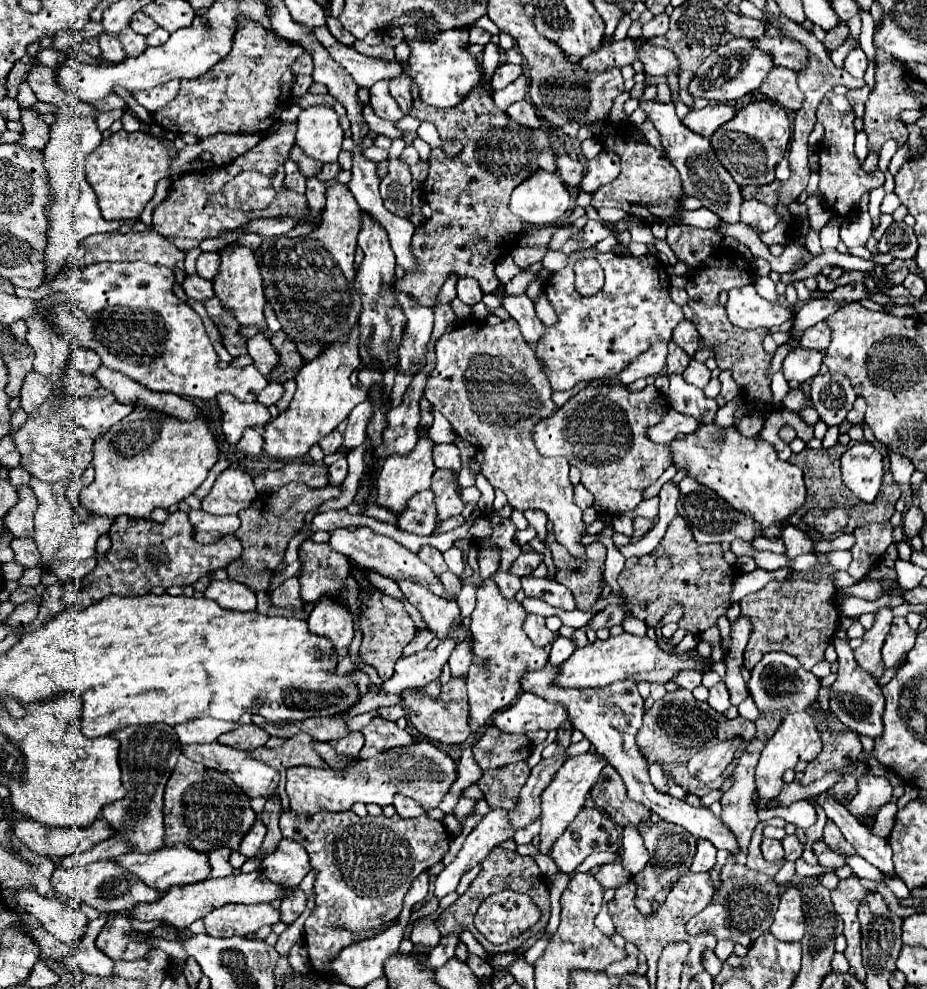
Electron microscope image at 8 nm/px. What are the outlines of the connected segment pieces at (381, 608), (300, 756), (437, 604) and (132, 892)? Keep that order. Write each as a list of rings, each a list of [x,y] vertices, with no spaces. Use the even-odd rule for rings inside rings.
[[[379,590],[373,592],[373,596],[369,598],[369,602],[365,602],[359,612],[361,614],[359,614],[357,624],[363,630],[361,658],[367,664],[371,664],[377,670],[379,678],[385,682],[385,680],[389,680],[393,676],[393,666],[401,658],[403,648],[413,640],[413,636],[415,636],[415,624],[409,618],[409,614],[405,612],[405,608],[403,608],[401,602],[397,602],[395,598],[383,594]]]
[[[297,734],[291,740],[285,740],[285,744],[277,748],[265,748],[261,746],[259,750],[249,750],[253,758],[259,758],[261,762],[267,762],[271,768],[285,772],[293,766],[329,766],[319,758],[319,754],[313,752],[313,740],[307,734]]]
[[[397,580],[397,584],[403,590],[403,594],[407,596],[407,600],[421,612],[427,628],[435,634],[437,640],[443,642],[445,638],[451,638],[455,644],[465,642],[465,640],[469,640],[469,642],[475,640],[471,630],[467,626],[463,626],[463,622],[453,626],[453,622],[459,620],[459,616],[461,616],[457,602],[439,598],[431,590],[427,590],[421,584],[415,584],[415,582]]]
[[[109,860],[87,864],[83,868],[71,868],[71,870],[57,868],[51,876],[51,886],[55,892],[85,902],[87,906],[93,906],[99,912],[123,912],[133,908],[137,902],[155,902],[161,896],[157,890],[151,890],[147,884],[143,884],[135,874],[121,870]]]

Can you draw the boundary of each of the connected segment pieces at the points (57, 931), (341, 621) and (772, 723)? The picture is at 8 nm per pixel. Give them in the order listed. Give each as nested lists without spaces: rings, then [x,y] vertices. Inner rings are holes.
[[[33,888],[19,890],[17,900],[29,914],[33,914],[41,922],[41,926],[49,934],[53,934],[67,946],[73,946],[83,938],[89,922],[83,910],[75,910],[55,898],[41,898]]]
[[[321,598],[309,614],[307,624],[313,634],[325,636],[333,642],[333,652],[337,660],[343,660],[347,656],[347,648],[353,640],[355,622],[345,606],[339,606],[329,598]]]
[[[763,712],[759,720],[755,720],[757,724],[757,736],[755,740],[747,746],[747,750],[743,752],[741,760],[737,762],[735,770],[733,770],[733,776],[735,776],[735,782],[733,786],[723,794],[721,798],[721,806],[723,806],[723,814],[721,814],[721,822],[735,834],[737,842],[739,842],[739,850],[735,854],[731,854],[731,858],[735,858],[735,862],[745,862],[747,860],[747,846],[749,846],[749,840],[751,840],[751,834],[757,826],[757,812],[755,812],[755,806],[753,806],[753,796],[755,796],[755,766],[757,766],[757,760],[759,760],[759,754],[761,750],[765,748],[767,740],[771,738],[771,734],[777,730],[777,726],[781,724],[781,714],[769,714],[769,712]]]

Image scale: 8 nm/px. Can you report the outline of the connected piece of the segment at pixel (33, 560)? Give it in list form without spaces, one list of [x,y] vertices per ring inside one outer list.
[[[13,538],[11,548],[15,552],[15,562],[23,568],[35,568],[39,566],[39,550],[31,538]]]

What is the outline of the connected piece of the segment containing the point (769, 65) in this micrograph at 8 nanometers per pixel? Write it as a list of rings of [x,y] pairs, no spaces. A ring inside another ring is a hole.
[[[733,38],[727,46],[719,46],[719,50],[715,50],[701,64],[701,68],[695,72],[693,82],[689,84],[689,92],[695,98],[703,96],[703,98],[717,100],[717,102],[737,100],[749,92],[759,90],[759,86],[763,84],[763,78],[767,78],[767,74],[773,68],[775,68],[773,54],[759,50],[755,46],[755,38]]]

